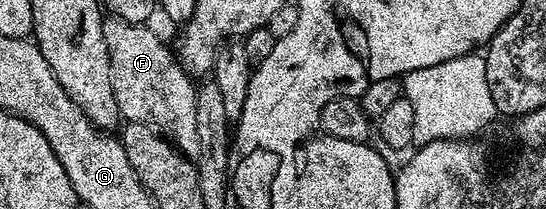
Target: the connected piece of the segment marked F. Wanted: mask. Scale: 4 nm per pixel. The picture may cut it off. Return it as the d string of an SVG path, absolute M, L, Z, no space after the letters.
M108 16L103 23L105 47L109 51L109 67L113 79L113 95L117 99L120 118L124 122L145 123L163 134L185 157L197 155L197 103L195 99L196 82L179 66L178 60L153 30L146 24L134 25L119 17Z

